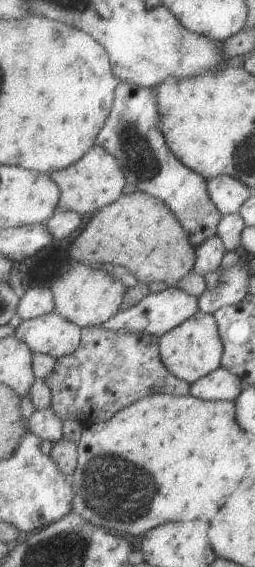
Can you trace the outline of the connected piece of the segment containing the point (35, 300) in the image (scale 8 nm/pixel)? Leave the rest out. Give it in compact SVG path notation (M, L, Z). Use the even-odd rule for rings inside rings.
M32 287L21 291L18 316L22 320L35 319L57 310L55 294L51 288Z

